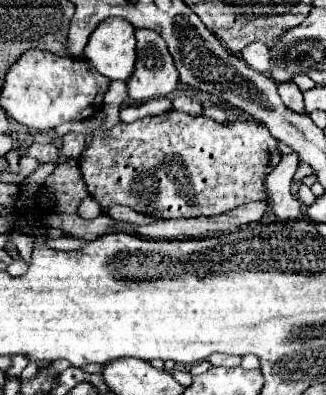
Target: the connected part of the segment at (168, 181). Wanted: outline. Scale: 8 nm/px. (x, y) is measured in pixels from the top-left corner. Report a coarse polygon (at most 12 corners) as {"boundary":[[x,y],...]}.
{"boundary":[[172,110],[96,130],[102,208],[216,216],[280,162],[256,120]]}

